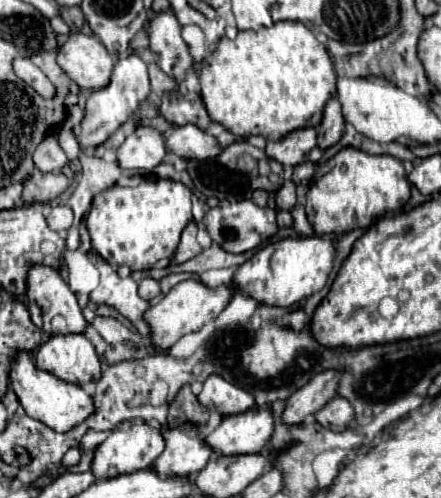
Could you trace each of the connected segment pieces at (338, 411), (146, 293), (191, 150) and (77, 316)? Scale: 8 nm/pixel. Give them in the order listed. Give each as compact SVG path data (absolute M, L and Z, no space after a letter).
M334 396L324 408L320 408L320 410L314 414L314 418L316 418L322 426L340 432L340 430L344 430L344 428L352 422L354 410L352 410L352 406L350 406L350 402L348 402L346 398Z
M144 278L140 284L138 284L138 294L144 298L144 300L152 300L160 294L160 284L158 280L154 278Z
M194 124L176 126L172 136L166 138L166 146L168 146L168 152L174 152L186 160L214 158L222 152L222 146L218 144L218 140Z
M30 264L26 276L26 308L30 312L32 322L48 332L48 334L70 334L70 332L84 332L86 320L80 312L74 292L60 276L58 268L44 266L44 264Z

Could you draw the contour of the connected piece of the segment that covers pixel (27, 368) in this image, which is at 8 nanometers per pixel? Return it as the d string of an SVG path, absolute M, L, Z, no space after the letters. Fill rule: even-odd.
M18 350L16 356L12 358L10 382L12 382L12 390L16 392L22 408L26 410L26 414L44 422L46 426L50 426L56 432L66 432L66 430L74 428L76 424L80 424L84 418L88 418L94 412L94 404L92 404L90 394L86 394L76 384L64 382L58 376L36 368L34 358L28 350Z

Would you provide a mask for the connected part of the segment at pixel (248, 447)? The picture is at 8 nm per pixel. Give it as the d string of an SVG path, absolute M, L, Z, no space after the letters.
M268 406L224 416L222 424L206 436L206 442L224 456L260 452L274 434L274 416Z

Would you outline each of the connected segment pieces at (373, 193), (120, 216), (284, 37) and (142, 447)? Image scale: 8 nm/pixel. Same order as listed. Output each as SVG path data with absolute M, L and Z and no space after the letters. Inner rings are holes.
M342 148L330 162L330 170L314 178L306 194L306 216L316 234L342 234L354 228L364 228L374 218L400 212L410 198L410 184L402 162L394 156L374 156L358 148Z
M168 178L144 180L134 188L114 186L96 194L86 218L92 248L110 264L150 270L158 260L172 258L182 230L192 220L190 196L186 184Z
M276 22L270 28L240 30L234 40L222 36L216 50L200 62L198 80L210 118L242 138L262 134L268 140L278 140L290 130L318 126L326 100L336 94L336 74L328 50L302 22Z
M146 422L132 424L128 430L118 430L116 428L96 448L94 462L92 462L92 474L98 480L108 480L108 478L114 478L118 474L126 474L126 472L136 472L140 468L148 468L162 454L162 450L164 450L164 434L162 434L162 428L152 428Z

